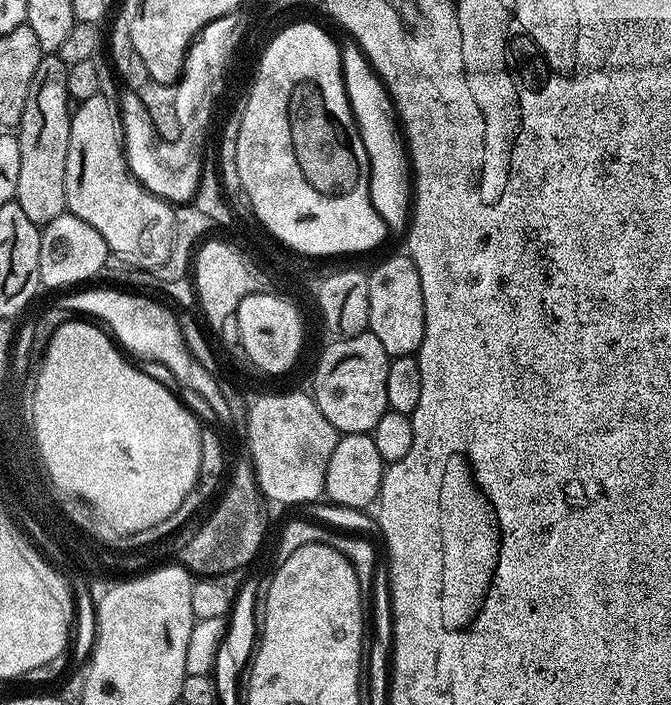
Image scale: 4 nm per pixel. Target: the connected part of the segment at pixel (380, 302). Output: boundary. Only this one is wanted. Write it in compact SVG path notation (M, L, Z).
M407 255L392 256L376 269L367 273L370 286L370 314L367 331L382 342L389 358L416 356L424 337L424 307L422 306L422 282L418 278L416 264Z

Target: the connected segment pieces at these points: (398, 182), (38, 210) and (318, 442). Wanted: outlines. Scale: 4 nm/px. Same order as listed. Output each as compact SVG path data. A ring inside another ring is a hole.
M356 51L347 52L342 67L344 89L348 92L348 101L368 155L368 185L372 205L391 231L393 228L403 233L410 223L410 168L406 163L406 148L394 119L394 105L376 71Z
M56 54L41 55L38 70L34 70L34 82L30 82L26 110L22 110L18 125L22 162L15 201L18 206L22 206L22 211L26 218L30 218L30 222L41 226L58 218L68 206L66 150L70 150L70 122L73 113L67 92L68 70L68 65Z
M284 392L281 396L260 396L256 401L251 401L248 409L246 441L255 468L255 481L259 491L263 495L265 492L276 504L308 504L311 500L321 499L324 496L326 466L330 462L330 454L334 454L337 439L336 428L330 426L330 422L326 422L322 410L318 410L316 401L311 395Z

